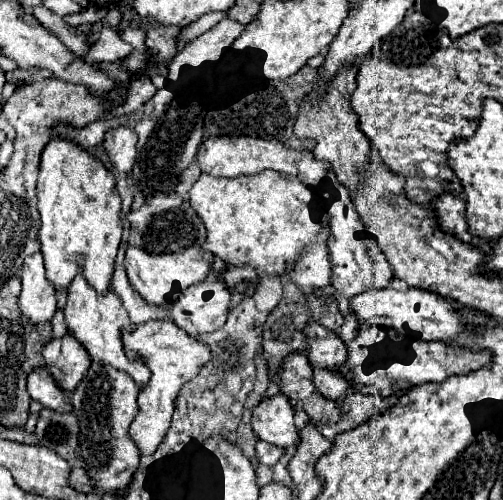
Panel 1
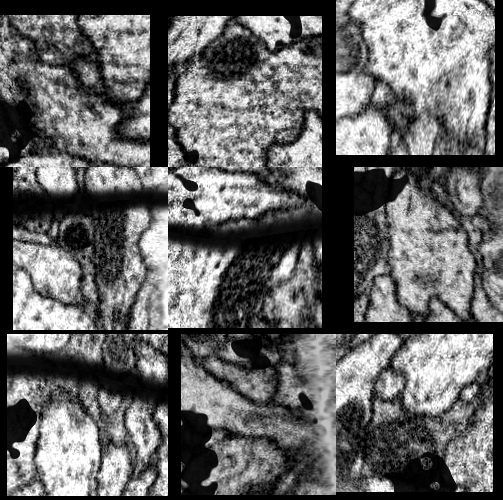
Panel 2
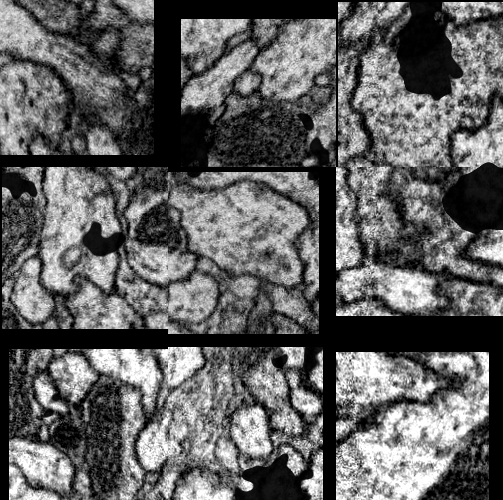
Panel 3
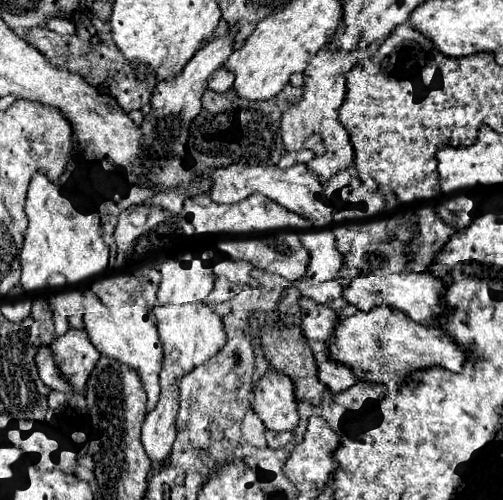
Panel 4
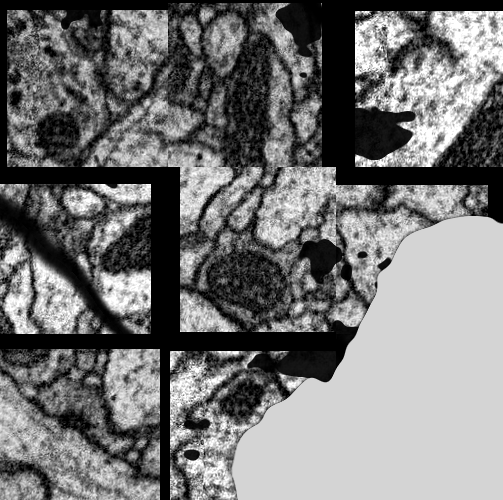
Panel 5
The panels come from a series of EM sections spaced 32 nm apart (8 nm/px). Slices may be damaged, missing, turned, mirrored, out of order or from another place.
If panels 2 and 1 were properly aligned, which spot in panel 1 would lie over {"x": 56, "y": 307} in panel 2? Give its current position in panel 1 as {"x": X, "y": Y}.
{"x": 38, "y": 499}

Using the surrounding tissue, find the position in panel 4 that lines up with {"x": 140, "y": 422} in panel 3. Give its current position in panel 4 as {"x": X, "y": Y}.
{"x": 146, "y": 404}

